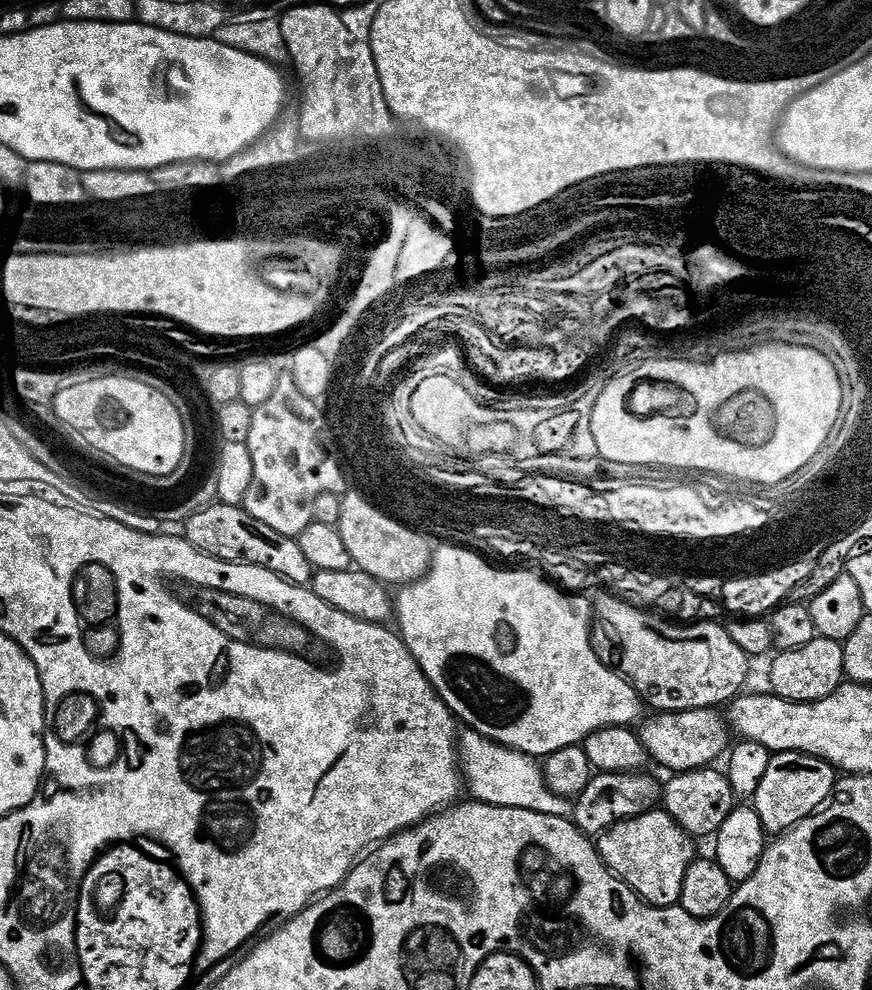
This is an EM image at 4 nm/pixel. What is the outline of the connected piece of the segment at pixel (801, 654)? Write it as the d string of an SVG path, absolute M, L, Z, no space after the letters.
M819 634L806 646L777 651L768 668L768 684L771 695L788 700L791 704L813 704L822 698L830 698L845 683L844 646L839 640L831 640Z

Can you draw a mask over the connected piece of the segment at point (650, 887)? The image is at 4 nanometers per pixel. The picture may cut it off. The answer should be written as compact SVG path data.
M653 810L604 829L595 841L605 866L626 886L635 890L645 904L675 908L680 903L686 870L698 859L697 841L664 810Z

